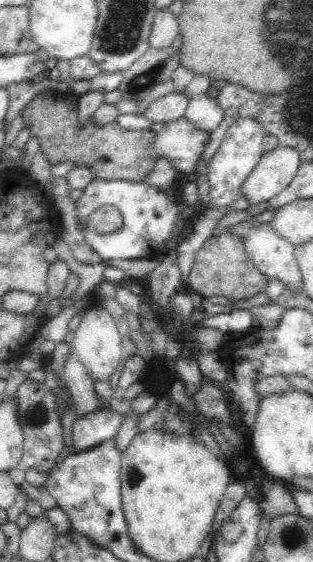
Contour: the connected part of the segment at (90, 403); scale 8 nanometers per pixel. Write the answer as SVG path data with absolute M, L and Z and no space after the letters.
M71 351L63 364L65 364L63 379L74 401L76 415L85 417L102 409L101 398L93 386L93 380L90 379L87 368L78 360L78 357Z

